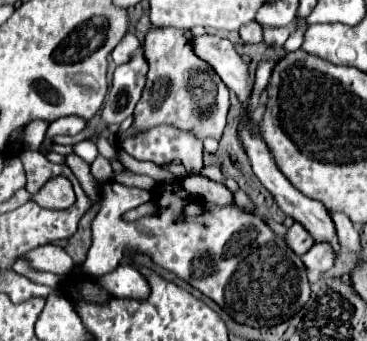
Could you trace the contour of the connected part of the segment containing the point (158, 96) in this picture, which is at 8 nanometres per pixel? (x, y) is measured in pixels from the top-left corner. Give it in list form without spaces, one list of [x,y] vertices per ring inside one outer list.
[[[160,27],[150,29],[144,41],[144,57],[150,65],[148,79],[142,91],[142,97],[134,109],[134,123],[132,127],[138,131],[150,131],[158,125],[172,125],[180,131],[190,131],[196,135],[196,139],[204,141],[206,137],[214,137],[220,141],[222,131],[226,127],[226,115],[230,109],[230,91],[222,83],[222,79],[216,75],[216,71],[210,65],[204,65],[202,59],[198,59],[192,51],[192,35],[186,29],[174,29],[174,27]]]

